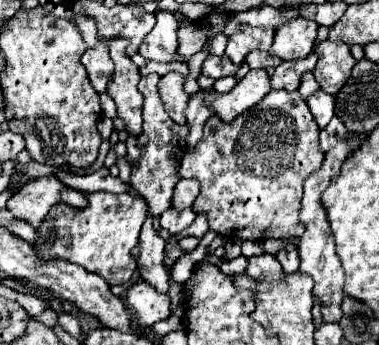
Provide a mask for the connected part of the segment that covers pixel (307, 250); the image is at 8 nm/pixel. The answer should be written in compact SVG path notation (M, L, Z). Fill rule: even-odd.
M343 139L339 141L339 145L335 145L335 149L325 153L325 161L321 165L321 169L317 169L315 173L311 173L305 181L305 191L303 191L303 199L301 199L301 213L299 213L299 221L305 225L305 233L299 239L299 255L301 255L301 267L299 271L307 273L313 277L315 287L313 287L313 297L317 297L321 301L321 315L325 323L339 323L341 319L341 301L343 301L343 283L345 283L345 273L341 267L341 261L335 253L335 241L333 241L333 233L329 229L329 221L327 221L327 213L321 205L321 195L323 191L329 187L331 179L339 175L341 165L345 163L349 153L349 143Z

